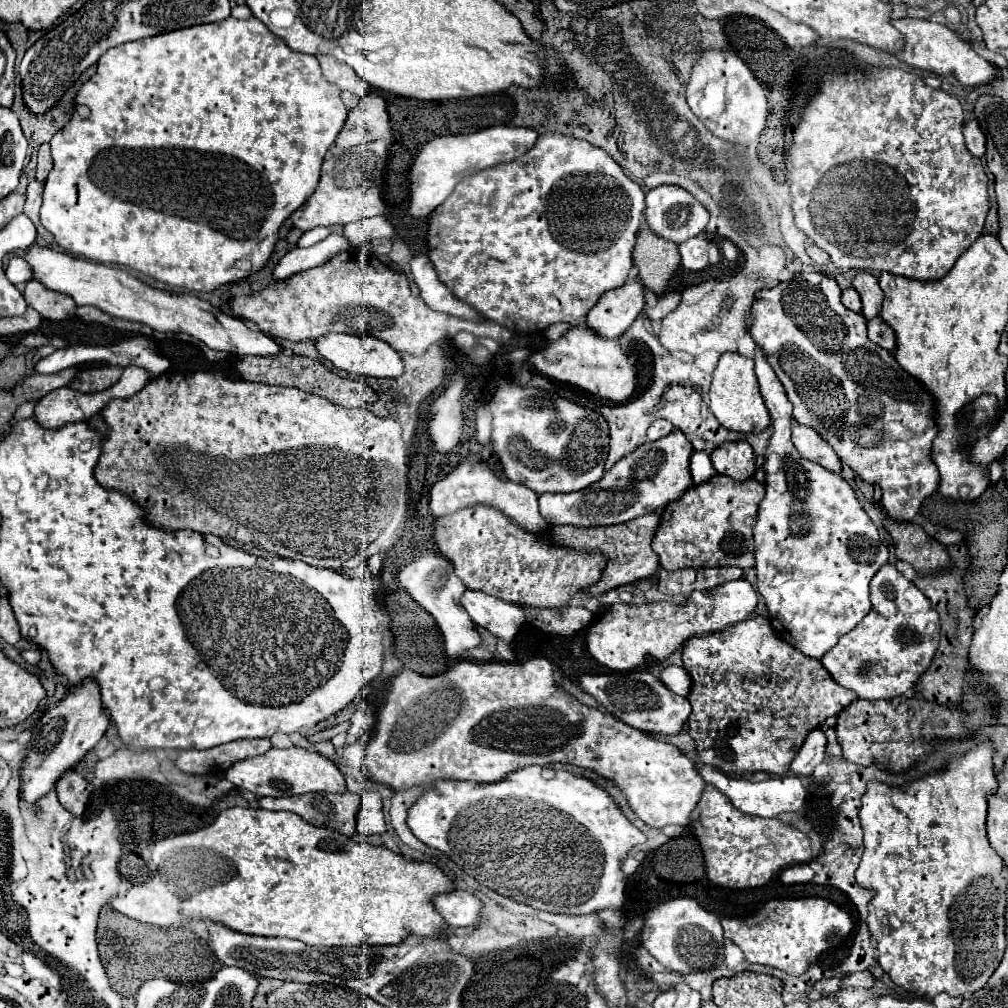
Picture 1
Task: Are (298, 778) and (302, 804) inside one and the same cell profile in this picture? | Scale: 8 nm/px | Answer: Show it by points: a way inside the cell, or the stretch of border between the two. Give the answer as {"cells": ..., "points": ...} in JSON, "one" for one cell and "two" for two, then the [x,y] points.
{"cells":"two","points":[[259,799],[262,797],[280,798],[301,795],[311,792],[343,793],[346,790]]}

